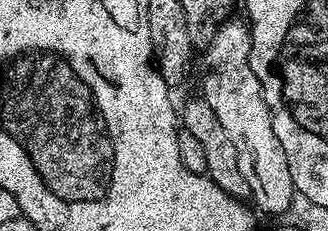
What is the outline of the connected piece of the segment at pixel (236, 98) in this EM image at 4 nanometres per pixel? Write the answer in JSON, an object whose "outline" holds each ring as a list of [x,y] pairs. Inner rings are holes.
{"outline":[[[233,17],[225,22],[203,48],[202,55],[205,56],[201,63],[205,68],[201,71],[199,95],[211,105],[215,117],[219,117],[223,130],[235,145],[239,173],[243,173],[247,181],[252,202],[257,202],[256,210],[281,215],[295,200],[291,165],[287,165],[287,153],[283,153],[279,137],[275,137],[275,125],[271,125],[271,113],[259,77],[255,77],[255,69],[251,69],[252,44],[249,28],[242,20],[240,23],[237,17]]]}

